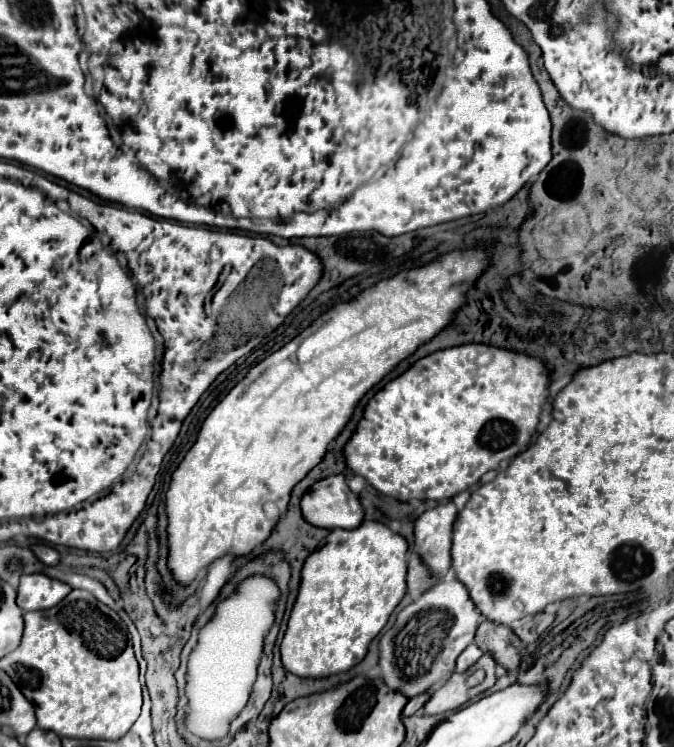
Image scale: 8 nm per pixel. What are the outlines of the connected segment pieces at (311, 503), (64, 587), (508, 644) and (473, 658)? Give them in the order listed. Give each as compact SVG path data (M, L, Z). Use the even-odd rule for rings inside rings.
M343 475L313 483L301 499L301 513L305 521L321 529L355 529L363 521L359 499L347 487Z
M43 573L21 575L21 583L17 589L17 605L23 611L51 609L59 601L63 601L69 591L71 587L67 583L51 579Z
M483 621L477 629L475 643L485 649L501 667L507 671L517 671L521 641L511 629L493 621Z
M473 643L473 645L469 645L469 649L465 649L461 655L459 655L459 659L457 659L457 667L455 667L455 671L457 673L465 673L471 665L475 665L477 661L479 661L479 657L481 657L483 653L481 653L481 649Z

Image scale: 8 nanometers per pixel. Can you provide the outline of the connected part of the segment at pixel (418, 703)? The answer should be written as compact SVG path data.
M423 693L423 695L417 695L417 697L413 697L413 699L409 699L409 703L405 705L405 709L403 709L403 717L401 719L405 719L405 717L411 717L413 713L417 713L423 705L425 705L425 701L427 701L429 697L427 697L427 693Z

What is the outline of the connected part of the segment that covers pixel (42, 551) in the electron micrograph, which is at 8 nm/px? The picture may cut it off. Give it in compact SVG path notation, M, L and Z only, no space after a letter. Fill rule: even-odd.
M35 543L35 545L31 545L31 551L35 553L35 557L37 557L43 565L57 565L57 563L59 563L59 553L57 553L53 547L45 545L45 543Z

